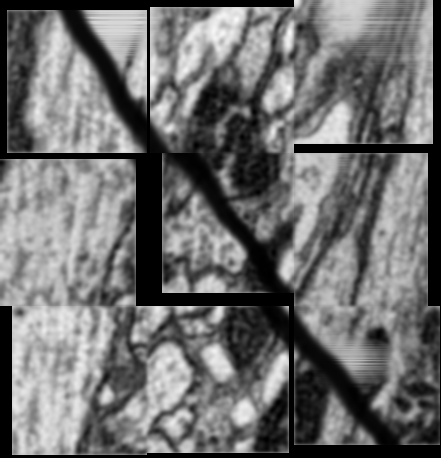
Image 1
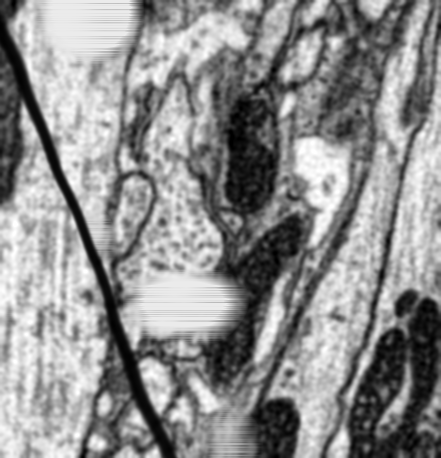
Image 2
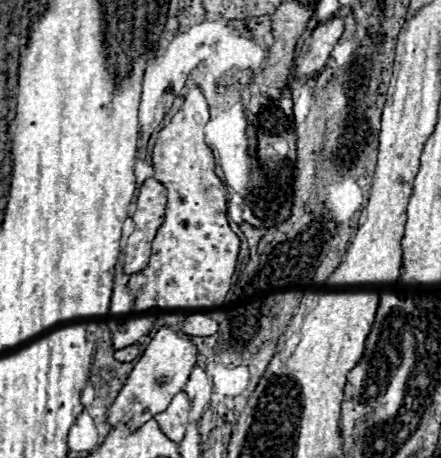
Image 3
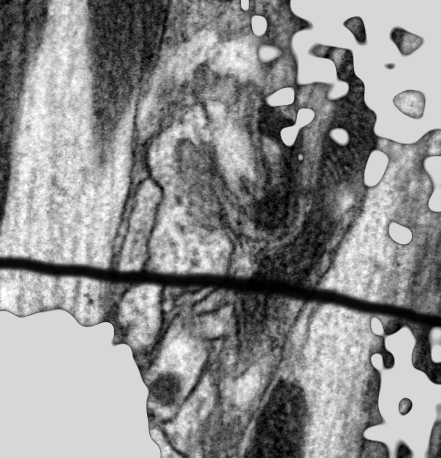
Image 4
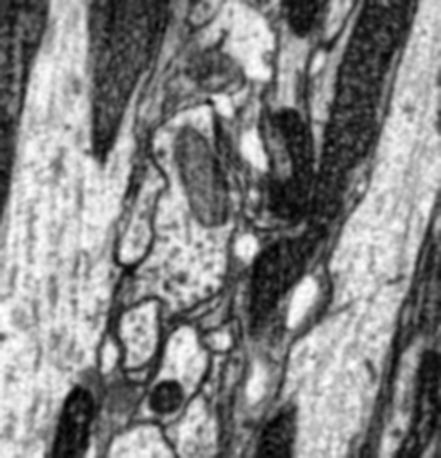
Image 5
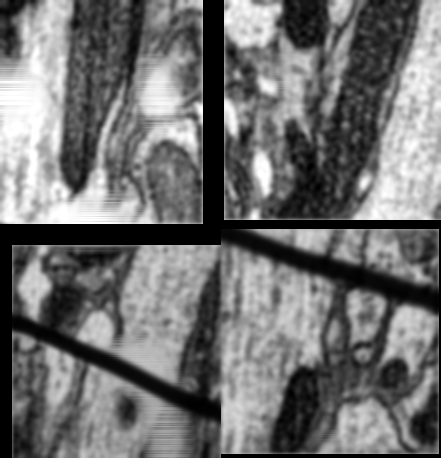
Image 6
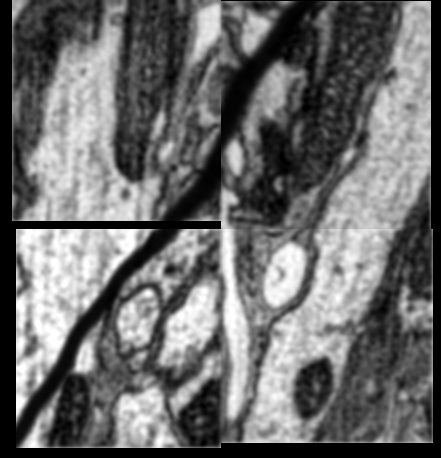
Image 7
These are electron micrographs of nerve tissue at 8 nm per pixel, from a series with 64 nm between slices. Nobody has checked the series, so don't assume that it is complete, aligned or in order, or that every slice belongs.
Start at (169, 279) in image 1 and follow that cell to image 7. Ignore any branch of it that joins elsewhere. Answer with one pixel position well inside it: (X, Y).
(139, 318)

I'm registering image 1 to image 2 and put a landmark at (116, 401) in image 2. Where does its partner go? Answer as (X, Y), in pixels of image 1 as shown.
(121, 398)

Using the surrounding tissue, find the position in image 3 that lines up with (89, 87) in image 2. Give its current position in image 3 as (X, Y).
(105, 89)

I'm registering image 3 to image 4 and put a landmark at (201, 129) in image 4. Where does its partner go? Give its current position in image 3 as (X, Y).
(205, 126)

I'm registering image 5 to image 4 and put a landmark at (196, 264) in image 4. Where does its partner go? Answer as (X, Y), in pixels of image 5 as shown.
(199, 245)

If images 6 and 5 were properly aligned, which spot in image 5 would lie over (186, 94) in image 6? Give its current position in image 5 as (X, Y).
(207, 87)

